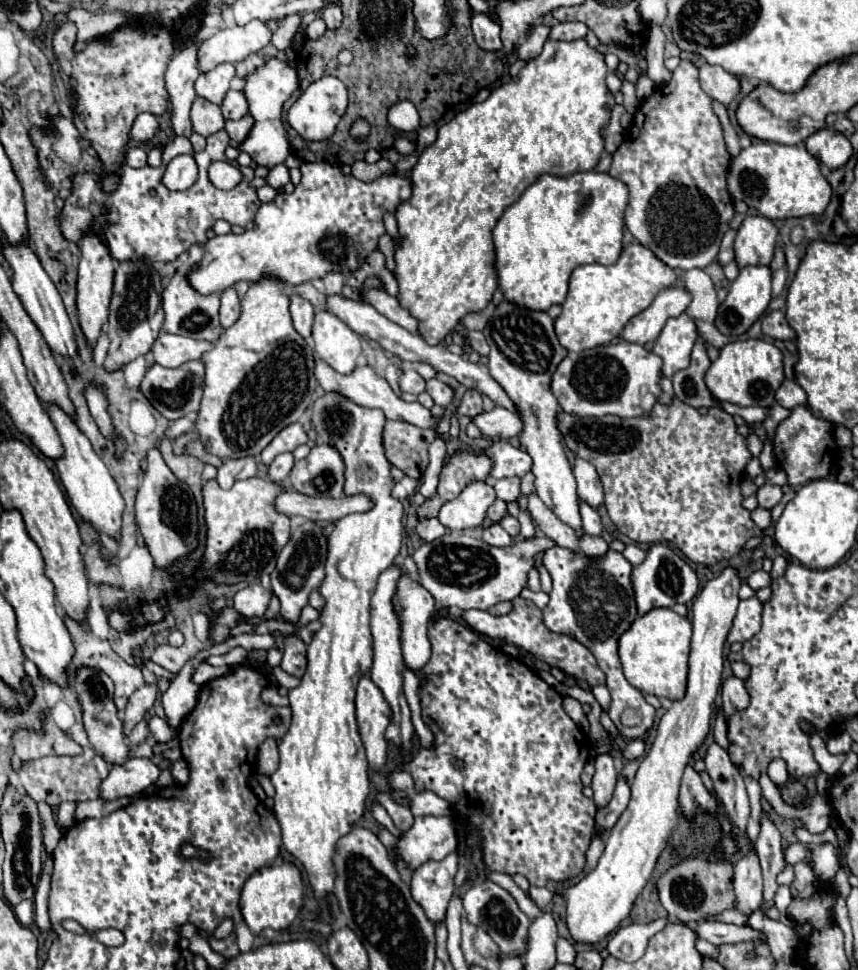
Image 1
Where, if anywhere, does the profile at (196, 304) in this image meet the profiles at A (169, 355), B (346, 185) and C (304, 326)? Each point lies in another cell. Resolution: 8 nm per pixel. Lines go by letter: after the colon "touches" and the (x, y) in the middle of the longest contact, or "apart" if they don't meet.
A: touches (188, 336)
B: touches (196, 289)
C: apart

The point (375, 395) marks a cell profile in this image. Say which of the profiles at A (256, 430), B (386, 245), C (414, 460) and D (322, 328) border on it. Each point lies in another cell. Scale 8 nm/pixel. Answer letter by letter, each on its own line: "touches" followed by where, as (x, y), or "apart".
A: touches (314, 374)
B: apart
C: touches (408, 422)
D: touches (334, 369)

